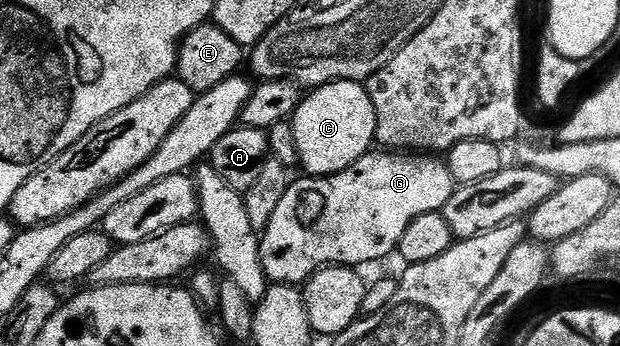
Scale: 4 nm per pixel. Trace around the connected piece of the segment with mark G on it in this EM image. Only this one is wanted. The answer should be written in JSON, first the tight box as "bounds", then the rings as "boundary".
{"bounds":[260,151,454,287],"boundary":[[[369,151],[365,157],[358,159],[346,171],[335,173],[333,177],[313,177],[311,175],[301,176],[301,181],[293,180],[289,184],[286,195],[282,195],[282,203],[278,203],[278,207],[274,210],[274,219],[270,219],[270,223],[260,238],[260,262],[264,268],[264,273],[268,276],[269,282],[277,285],[291,285],[293,287],[303,286],[308,280],[314,276],[319,269],[327,269],[329,265],[342,265],[345,267],[361,267],[367,261],[380,261],[383,257],[388,257],[397,252],[400,247],[400,240],[406,227],[410,227],[410,223],[414,219],[418,219],[418,215],[426,215],[427,213],[439,213],[443,210],[445,203],[450,199],[454,188],[454,182],[447,164],[439,156],[436,155],[405,155],[400,151]]]}

